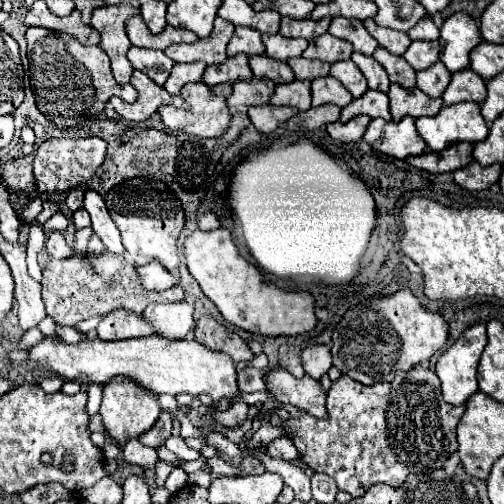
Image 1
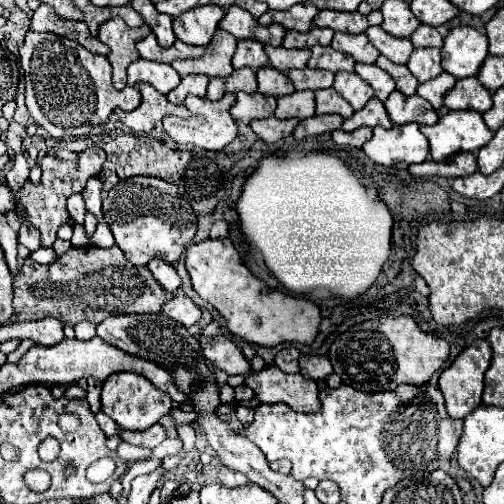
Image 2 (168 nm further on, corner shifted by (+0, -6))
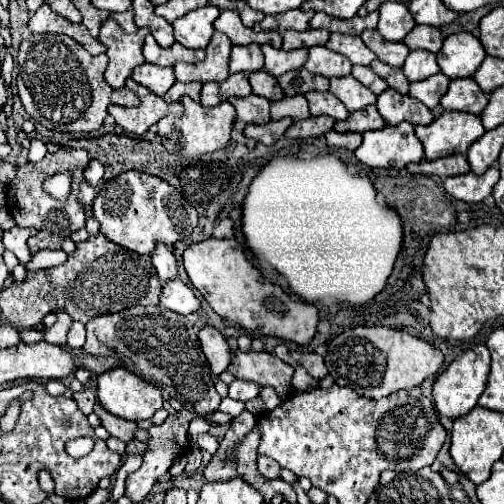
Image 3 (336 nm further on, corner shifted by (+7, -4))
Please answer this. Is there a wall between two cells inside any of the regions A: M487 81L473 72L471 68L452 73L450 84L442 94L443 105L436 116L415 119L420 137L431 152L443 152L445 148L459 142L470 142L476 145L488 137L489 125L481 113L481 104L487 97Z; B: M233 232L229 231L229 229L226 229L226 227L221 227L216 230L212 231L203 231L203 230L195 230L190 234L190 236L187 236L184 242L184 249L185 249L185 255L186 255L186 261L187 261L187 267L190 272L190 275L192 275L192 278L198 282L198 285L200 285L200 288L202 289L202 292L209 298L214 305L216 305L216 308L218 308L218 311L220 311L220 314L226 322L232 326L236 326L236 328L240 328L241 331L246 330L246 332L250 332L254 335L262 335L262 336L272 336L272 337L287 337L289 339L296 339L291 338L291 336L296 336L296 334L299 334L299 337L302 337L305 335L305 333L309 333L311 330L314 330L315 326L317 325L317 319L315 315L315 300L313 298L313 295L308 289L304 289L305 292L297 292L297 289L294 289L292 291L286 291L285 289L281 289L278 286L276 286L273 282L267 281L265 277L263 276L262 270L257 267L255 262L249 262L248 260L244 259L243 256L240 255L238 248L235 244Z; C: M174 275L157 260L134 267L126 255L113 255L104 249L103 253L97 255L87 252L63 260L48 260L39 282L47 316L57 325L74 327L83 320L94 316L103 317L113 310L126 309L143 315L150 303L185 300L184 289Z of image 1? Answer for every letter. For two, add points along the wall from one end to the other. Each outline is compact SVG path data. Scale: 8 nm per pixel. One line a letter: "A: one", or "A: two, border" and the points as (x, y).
A: two, border (443, 105), (466, 100), (475, 101), (480, 105)
B: one
C: two, border (136, 267), (134, 270), (144, 288), (163, 290), (178, 285)

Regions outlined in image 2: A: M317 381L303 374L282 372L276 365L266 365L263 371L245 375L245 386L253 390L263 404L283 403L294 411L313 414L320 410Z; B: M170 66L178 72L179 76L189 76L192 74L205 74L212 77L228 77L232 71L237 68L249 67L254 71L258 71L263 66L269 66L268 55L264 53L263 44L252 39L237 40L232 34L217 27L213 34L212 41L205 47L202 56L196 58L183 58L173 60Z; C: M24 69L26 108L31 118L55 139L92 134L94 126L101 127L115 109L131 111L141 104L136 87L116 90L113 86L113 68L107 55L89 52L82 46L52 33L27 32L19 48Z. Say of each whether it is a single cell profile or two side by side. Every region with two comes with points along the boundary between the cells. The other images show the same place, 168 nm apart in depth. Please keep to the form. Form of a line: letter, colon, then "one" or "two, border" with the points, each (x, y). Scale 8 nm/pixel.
A: one
B: two, border (238, 40), (231, 58), (231, 65), (235, 68)
C: one

